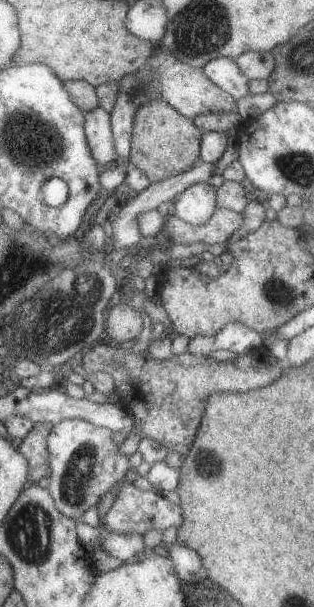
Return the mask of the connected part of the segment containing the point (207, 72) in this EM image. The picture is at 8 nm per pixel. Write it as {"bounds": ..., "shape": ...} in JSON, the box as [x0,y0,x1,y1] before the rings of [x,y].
{"bounds":[201,57,250,101],"shape":[[[216,57],[214,60],[207,62],[201,68],[201,71],[210,82],[227,92],[235,101],[250,93],[249,80],[238,68],[235,59]]]}

